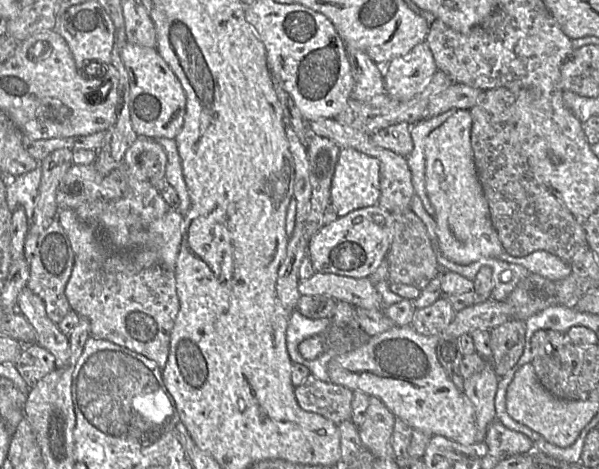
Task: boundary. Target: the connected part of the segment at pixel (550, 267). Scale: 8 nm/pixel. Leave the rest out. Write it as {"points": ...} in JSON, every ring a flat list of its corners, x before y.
{"points":[[535,251,525,257,514,257,504,252,499,256,499,259,509,263,517,263,530,273,538,274,553,282,572,274,569,263,547,251]]}

